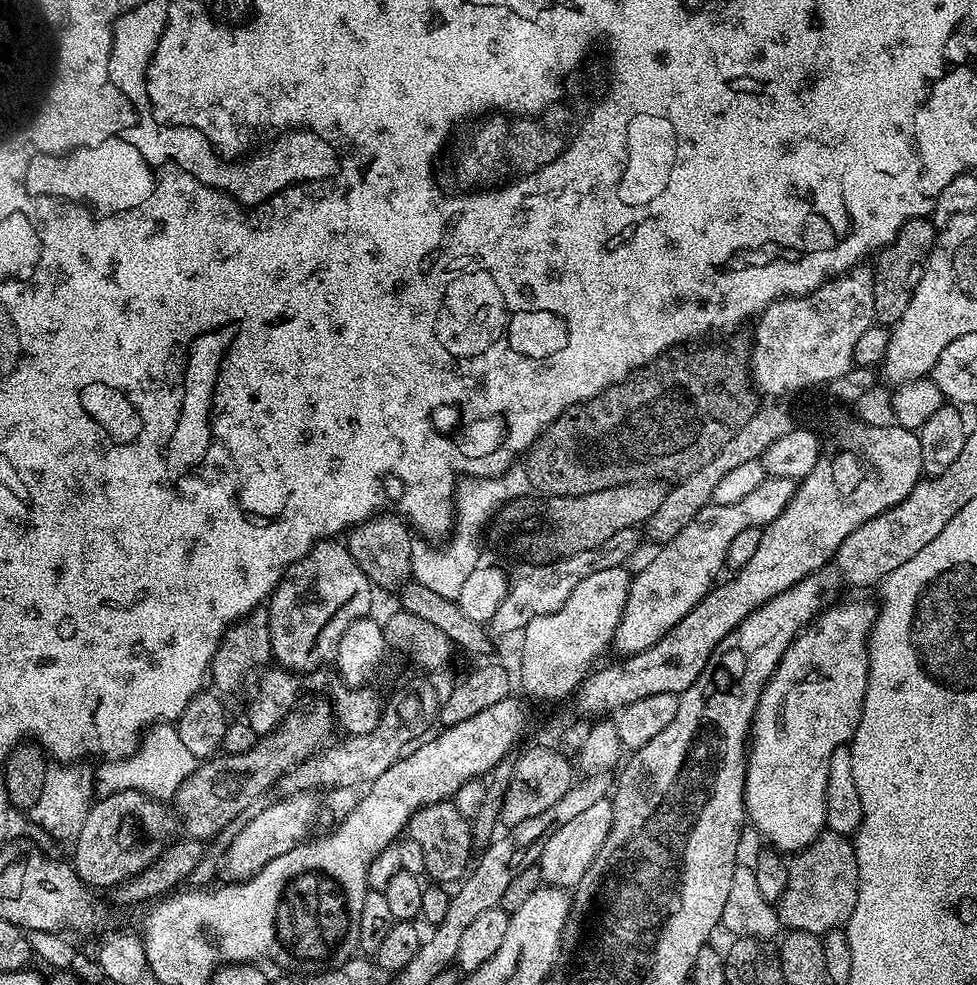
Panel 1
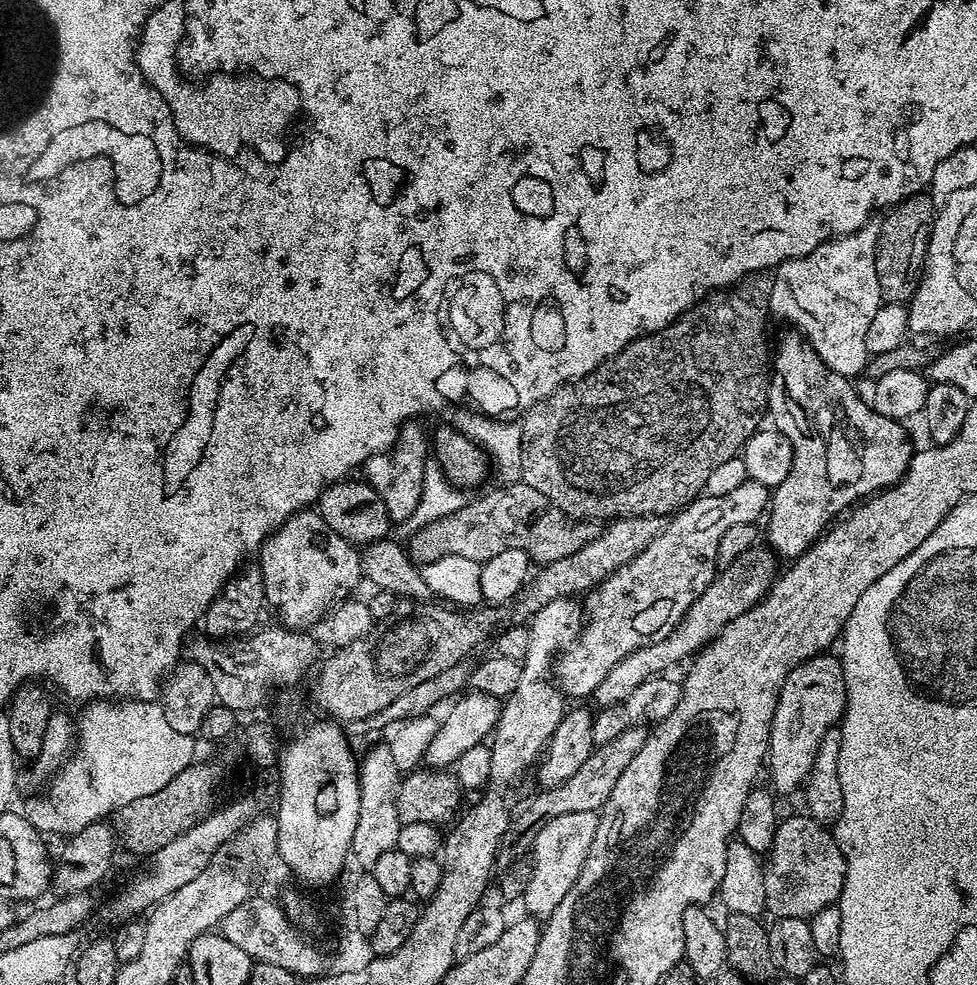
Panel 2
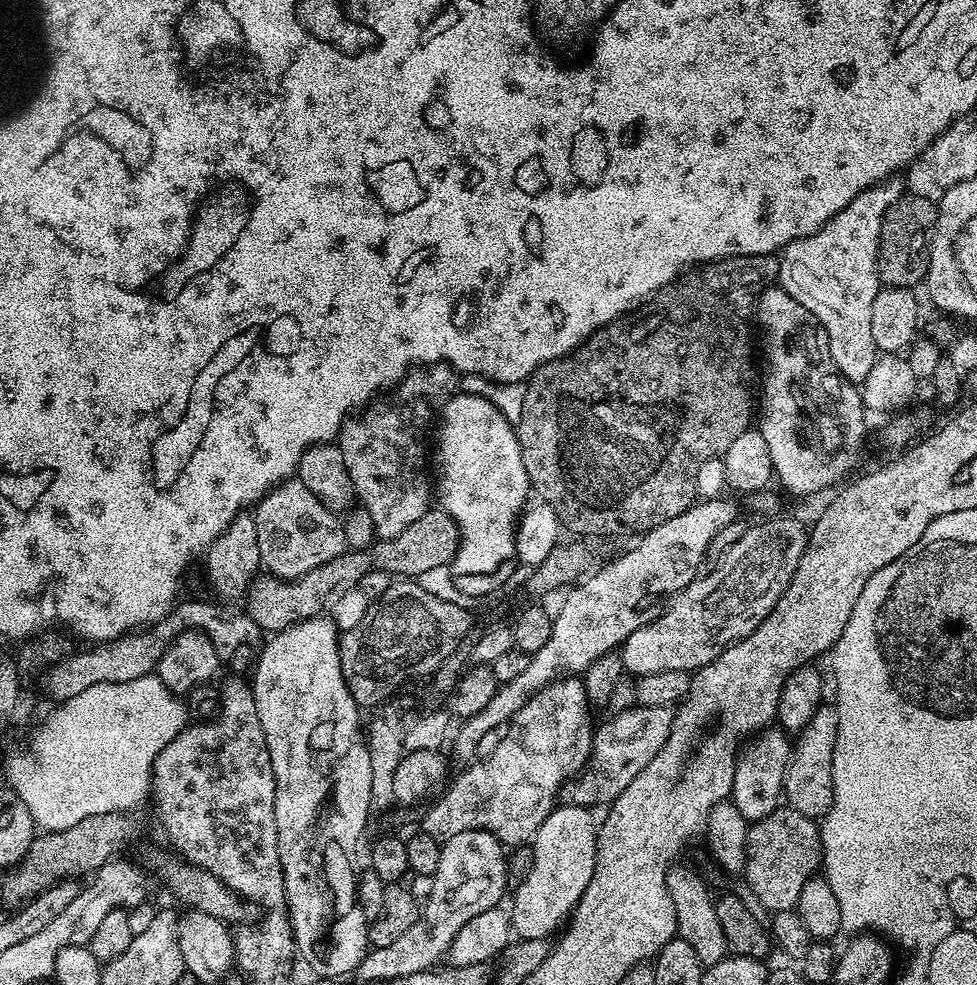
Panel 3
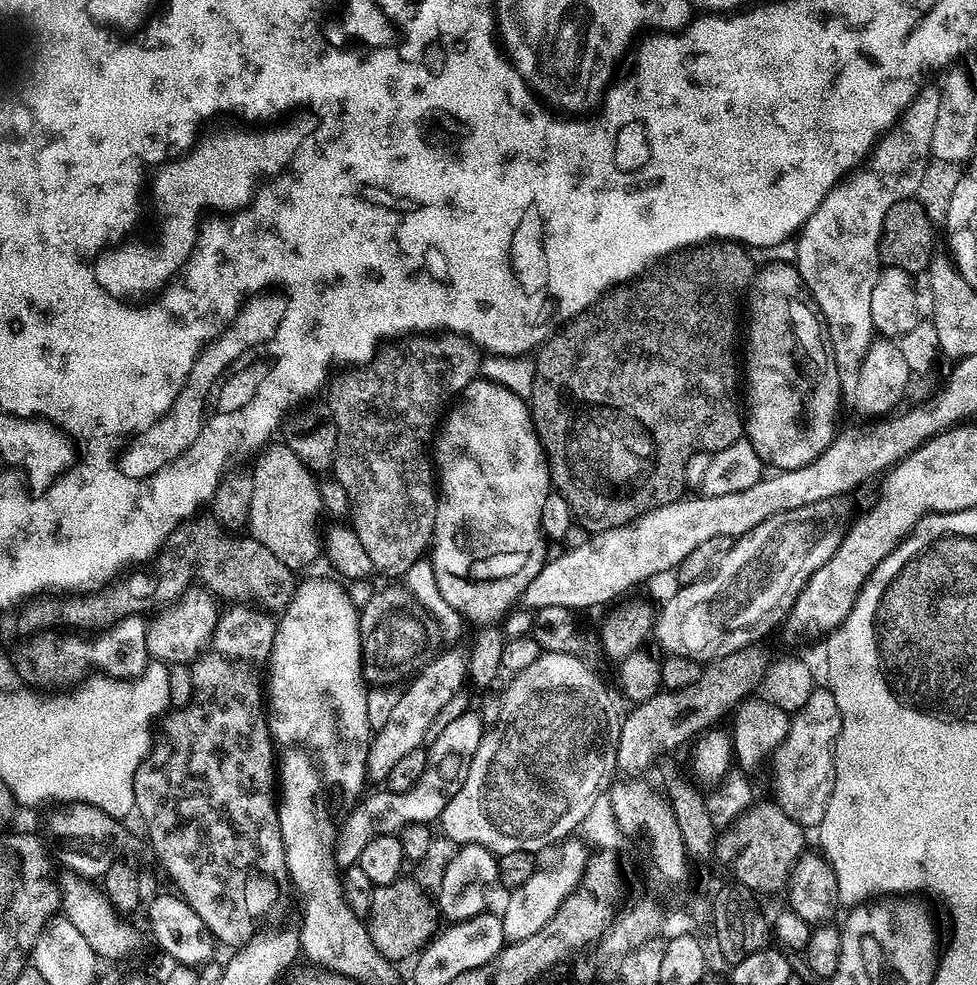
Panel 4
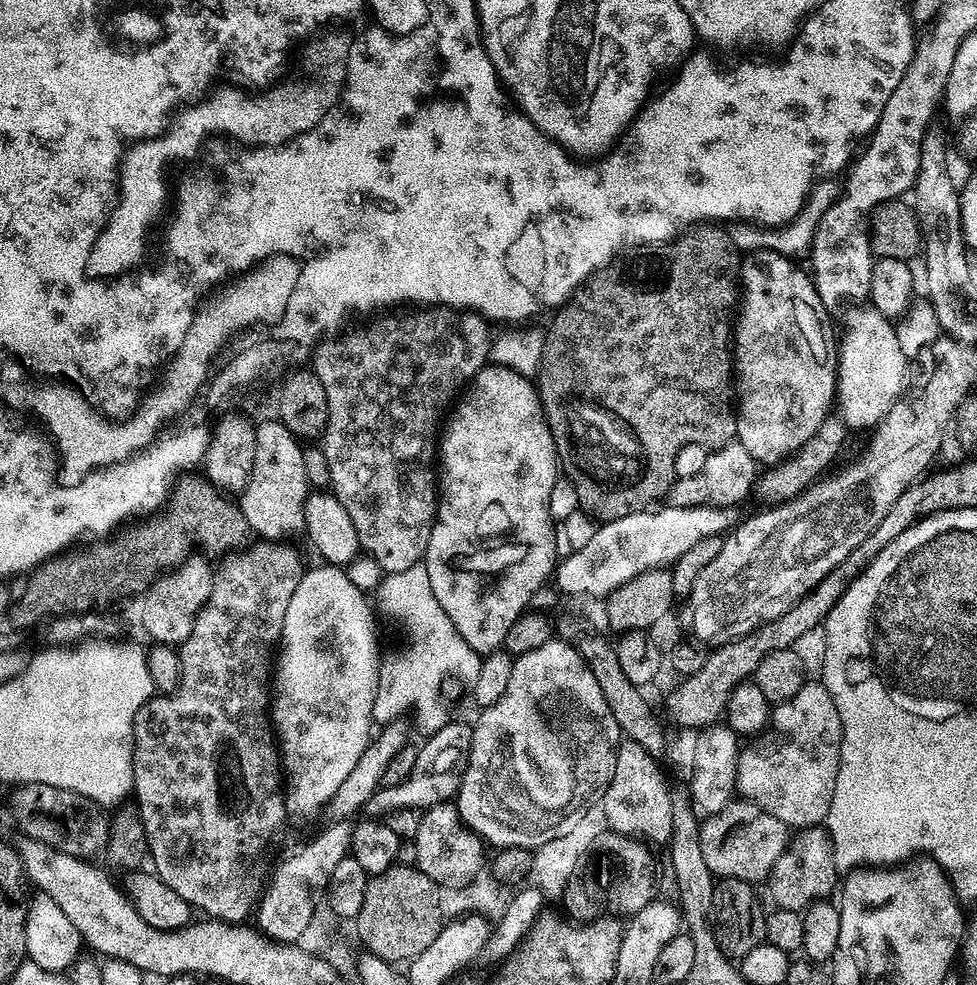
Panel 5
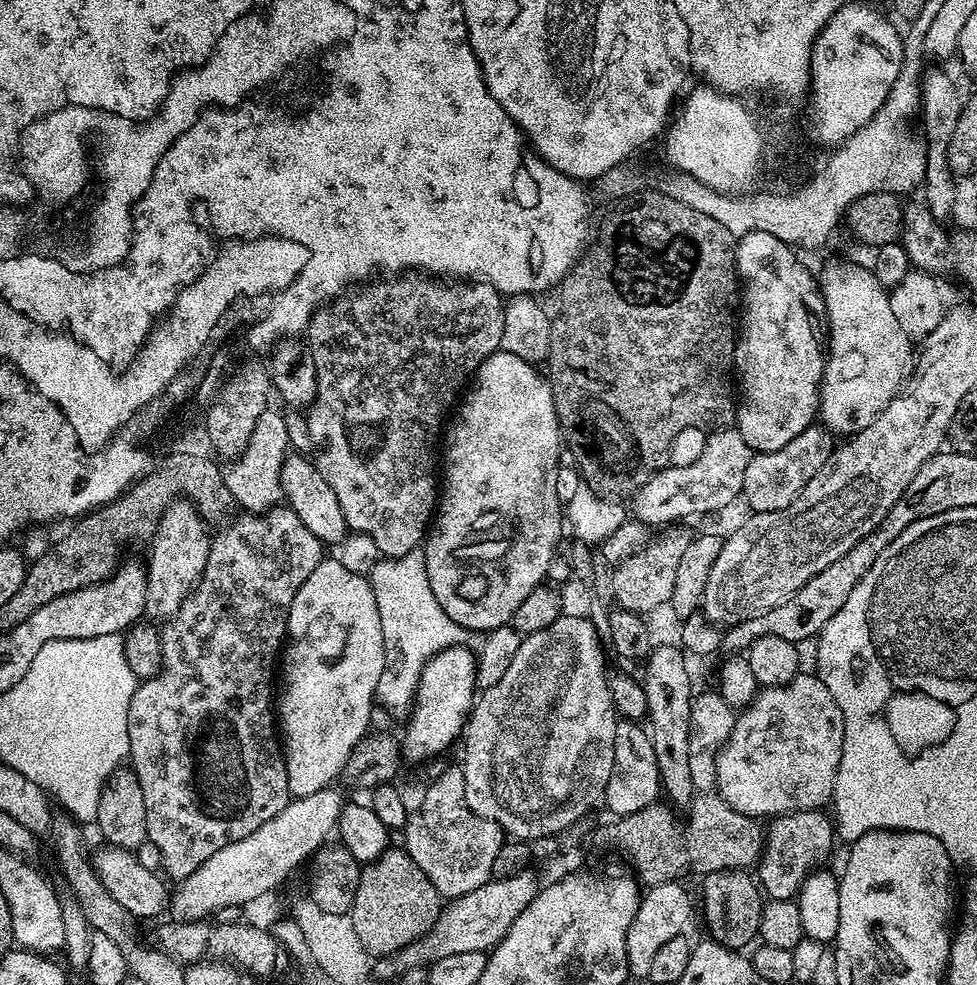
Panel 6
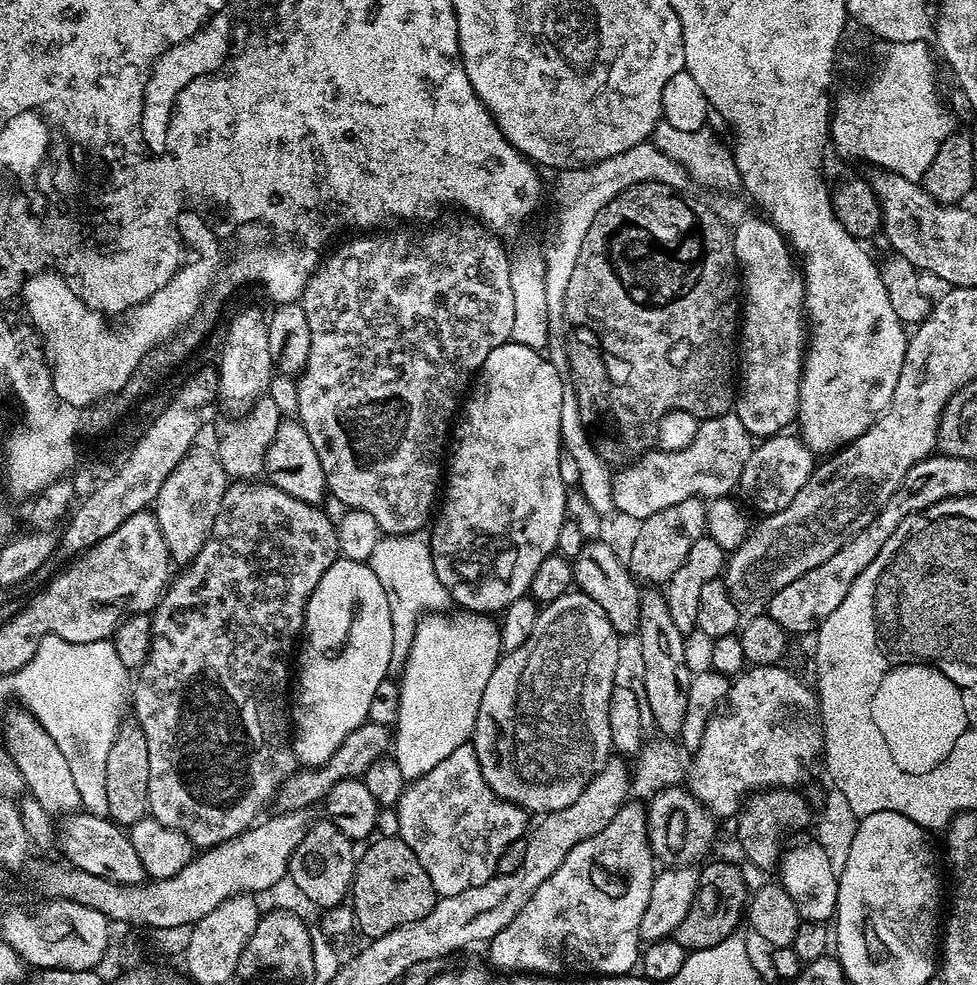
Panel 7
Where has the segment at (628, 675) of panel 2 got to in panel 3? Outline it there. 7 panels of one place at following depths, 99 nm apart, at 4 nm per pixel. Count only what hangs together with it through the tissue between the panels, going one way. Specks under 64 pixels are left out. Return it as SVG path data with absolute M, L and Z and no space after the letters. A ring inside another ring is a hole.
M784 516L781 520L776 518L764 518L761 524L753 523L726 550L724 557L715 561L713 570L709 576L697 575L695 580L690 582L680 592L677 592L666 607L661 611L655 620L651 620L646 626L634 630L630 638L626 638L619 649L621 662L624 663L625 673L639 678L646 674L662 674L662 670L682 670L683 672L695 673L697 668L706 666L722 654L724 648L729 648L734 642L749 636L761 622L774 610L778 598L790 586L794 578L794 570L798 570L798 562L802 562L802 554L808 545L809 529L804 528L800 520L791 520Z

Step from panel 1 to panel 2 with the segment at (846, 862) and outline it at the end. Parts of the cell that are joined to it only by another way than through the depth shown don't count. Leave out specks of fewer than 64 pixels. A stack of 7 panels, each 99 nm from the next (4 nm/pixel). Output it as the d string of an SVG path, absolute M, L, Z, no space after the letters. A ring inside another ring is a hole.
M811 814L788 816L779 821L774 842L763 861L766 886L765 909L775 918L808 920L826 907L835 905L846 882L844 855L835 835Z

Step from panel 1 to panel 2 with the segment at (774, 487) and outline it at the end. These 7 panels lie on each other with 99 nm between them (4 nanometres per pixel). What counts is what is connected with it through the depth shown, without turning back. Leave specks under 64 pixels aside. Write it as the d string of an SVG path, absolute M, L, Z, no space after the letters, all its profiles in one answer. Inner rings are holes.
M749 479L722 497L701 494L665 523L663 530L657 534L654 542L650 542L650 546L646 546L646 550L642 550L642 554L614 570L601 584L596 585L590 593L592 601L589 602L588 608L586 604L586 619L578 639L556 657L554 683L565 697L591 697L598 690L602 678L606 678L606 674L610 674L610 670L614 670L614 666L618 666L618 662L626 658L626 654L664 639L716 577L718 541L722 538L722 533L730 526L735 526L737 522L756 524L759 516L761 519L767 513L769 503L770 489L762 486L762 482Z

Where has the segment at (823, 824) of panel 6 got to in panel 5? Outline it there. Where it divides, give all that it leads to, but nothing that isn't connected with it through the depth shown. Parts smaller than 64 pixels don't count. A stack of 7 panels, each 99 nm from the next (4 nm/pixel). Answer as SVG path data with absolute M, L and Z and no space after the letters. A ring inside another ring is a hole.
M821 825L801 829L791 837L788 850L775 862L766 887L777 907L805 911L809 905L825 901L837 889L840 873L834 860L833 844L827 829Z

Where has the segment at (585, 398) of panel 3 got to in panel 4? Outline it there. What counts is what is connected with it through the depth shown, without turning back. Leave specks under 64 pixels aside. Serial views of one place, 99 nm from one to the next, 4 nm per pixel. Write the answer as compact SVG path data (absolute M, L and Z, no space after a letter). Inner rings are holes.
M703 236L696 241L688 239L679 244L677 240L666 246L652 260L643 263L643 267L631 269L622 278L607 281L600 292L594 294L596 299L588 305L585 312L578 312L572 319L561 324L543 344L534 356L531 371L532 397L526 403L532 413L532 426L540 441L544 458L548 464L548 479L551 487L570 506L573 517L585 528L585 533L605 532L618 526L634 522L658 506L681 499L685 495L687 460L699 451L716 453L724 447L741 439L746 432L746 420L742 415L742 360L736 357L736 335L742 332L742 301L751 285L753 276L758 271L758 264L751 260L749 249L736 244L733 240L720 239L717 236Z

